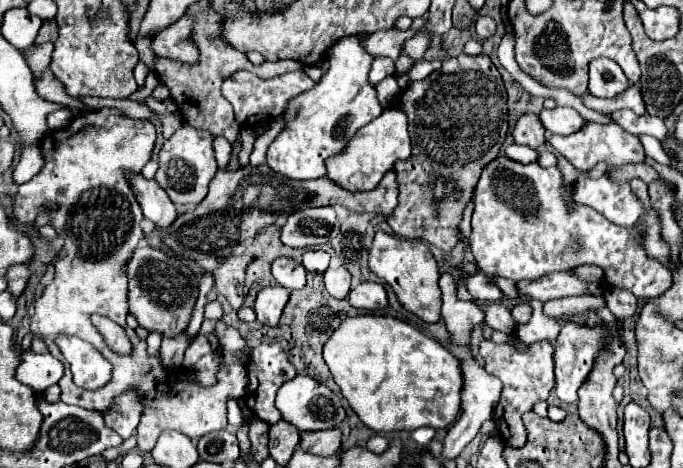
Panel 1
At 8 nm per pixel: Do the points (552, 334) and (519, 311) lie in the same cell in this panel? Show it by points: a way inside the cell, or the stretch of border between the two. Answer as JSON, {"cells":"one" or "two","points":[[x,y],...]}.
{"cells":"two","points":[[517,324],[524,325],[525,323],[528,323],[528,320],[531,320],[532,307],[529,303]]}

